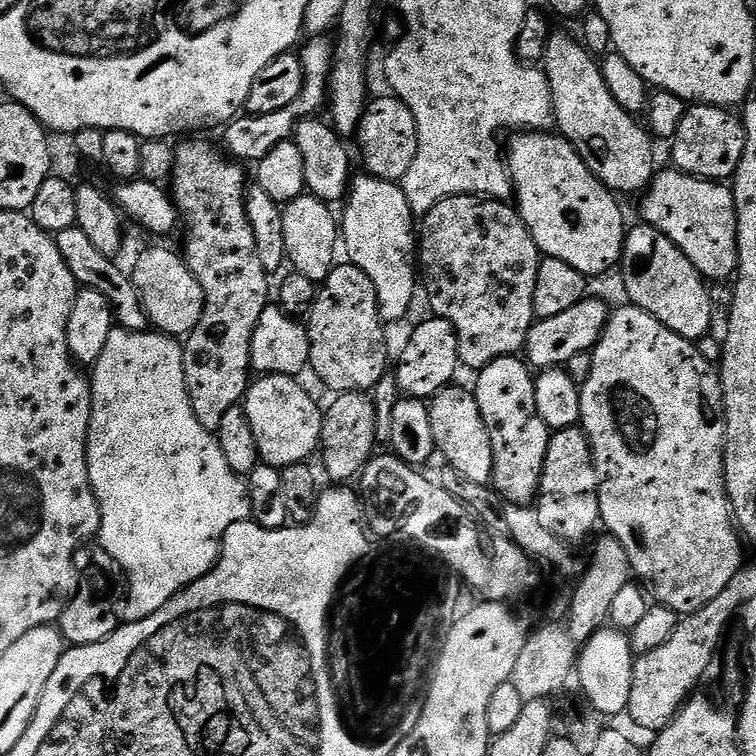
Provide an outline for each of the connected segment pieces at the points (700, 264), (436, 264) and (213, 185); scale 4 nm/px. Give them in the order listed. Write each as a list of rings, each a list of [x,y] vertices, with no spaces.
[[[679,170],[671,171],[657,171],[653,175],[650,187],[643,193],[644,201],[640,204],[640,212],[644,215],[641,216],[643,223],[666,234],[666,238],[670,238],[670,242],[674,242],[674,246],[678,246],[678,250],[682,250],[682,254],[686,254],[686,258],[694,262],[694,266],[700,271],[705,281],[731,281],[740,267],[738,214],[731,187],[724,182],[700,180],[697,176],[688,176]]]
[[[455,196],[438,202],[434,210],[422,217],[418,232],[422,288],[428,291],[432,312],[450,321],[457,331],[459,363],[464,368],[479,370],[503,356],[517,355],[527,345],[528,335],[537,319],[534,282],[538,282],[542,259],[540,247],[534,242],[519,211],[511,203],[489,200],[486,196]]]
[[[192,138],[189,139],[192,140],[189,144],[175,145],[176,161],[170,181],[170,195],[176,205],[176,211],[180,214],[183,227],[188,227],[182,255],[188,263],[188,269],[194,274],[194,278],[198,278],[204,291],[202,318],[196,329],[186,337],[184,344],[186,386],[190,394],[190,406],[194,406],[198,422],[202,422],[208,432],[215,434],[222,426],[222,418],[238,407],[248,395],[252,372],[250,346],[254,338],[254,326],[258,326],[262,310],[270,304],[270,274],[262,266],[262,258],[258,258],[258,242],[254,240],[254,229],[250,226],[250,218],[246,216],[250,180],[244,177],[245,165],[230,158],[223,147],[215,148],[200,139],[204,138]]]

